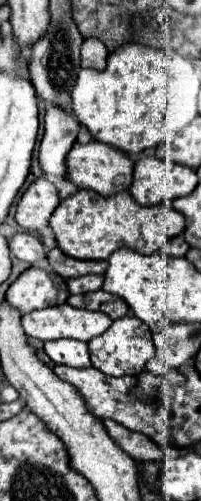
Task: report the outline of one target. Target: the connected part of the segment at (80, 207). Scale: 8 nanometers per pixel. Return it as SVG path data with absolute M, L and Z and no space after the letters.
M78 190L76 194L60 200L58 208L50 216L50 226L62 252L72 254L78 260L108 260L114 250L124 246L138 250L140 254L160 250L168 238L184 232L184 216L168 204L140 206L128 190L108 198L88 198L88 190Z

